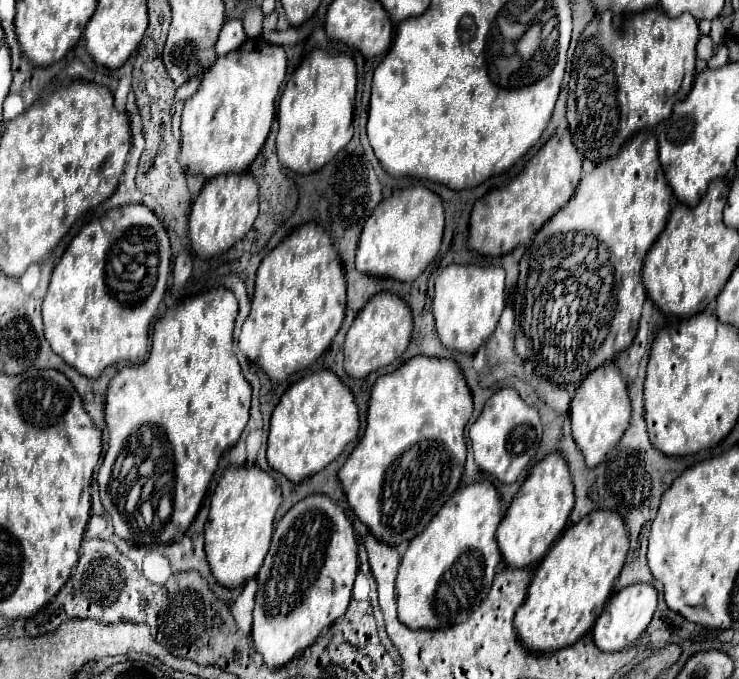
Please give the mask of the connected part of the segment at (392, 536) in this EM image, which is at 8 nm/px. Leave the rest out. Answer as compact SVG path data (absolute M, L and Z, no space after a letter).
M418 355L398 367L394 373L382 375L374 383L366 431L338 471L338 477L350 507L376 539L388 545L410 541L428 525L444 501L448 501L448 497L456 491L466 463L464 429L470 417L472 395L456 361Z

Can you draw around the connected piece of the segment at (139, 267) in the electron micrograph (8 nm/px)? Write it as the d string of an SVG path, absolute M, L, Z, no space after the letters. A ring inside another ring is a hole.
M124 205L120 209L108 211L104 217L92 219L72 239L70 247L66 249L66 253L60 259L60 263L52 271L50 287L48 287L48 293L46 293L46 299L44 299L44 307L42 307L44 335L46 335L52 351L56 355L60 355L68 365L72 365L80 375L84 375L88 379L100 377L100 373L106 367L110 367L110 365L114 365L114 363L118 363L122 359L142 361L146 357L146 351L148 351L148 329L150 329L150 323L152 323L152 319L154 319L154 315L158 311L158 305L160 305L160 301L164 297L164 291L166 291L166 285L168 285L168 273L170 273L170 241L168 241L168 235L166 235L166 229L164 229L162 221L148 207L144 207L144 205Z

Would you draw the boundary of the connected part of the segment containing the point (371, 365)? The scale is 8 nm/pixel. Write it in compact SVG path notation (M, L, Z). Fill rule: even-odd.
M376 293L364 309L356 315L356 321L350 325L346 335L346 347L344 347L344 369L350 377L362 379L368 373L390 365L396 357L400 357L412 337L414 317L410 307L394 293Z

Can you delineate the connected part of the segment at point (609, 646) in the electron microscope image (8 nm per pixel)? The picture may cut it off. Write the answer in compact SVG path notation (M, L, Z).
M634 583L624 587L622 591L614 593L610 601L604 605L604 611L594 623L592 639L600 651L622 651L630 643L634 643L652 621L652 615L656 611L656 589L648 583Z

